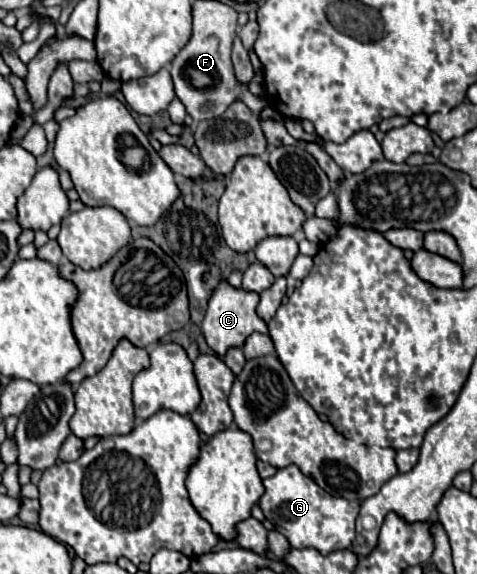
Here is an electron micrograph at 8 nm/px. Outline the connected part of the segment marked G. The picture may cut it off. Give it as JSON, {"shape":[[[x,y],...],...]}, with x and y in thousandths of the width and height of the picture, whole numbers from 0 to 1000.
{"shape":[[[604,810],[579,821],[579,828],[553,834],[553,862],[541,880],[553,890],[553,901],[574,911],[579,925],[587,925],[616,956],[662,956],[675,967],[725,956],[738,949],[746,922],[746,901],[755,876],[721,866],[700,866],[683,859],[675,848],[658,841],[658,834],[633,828],[621,810]]]}

